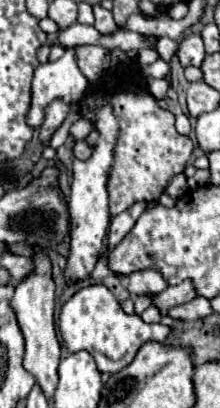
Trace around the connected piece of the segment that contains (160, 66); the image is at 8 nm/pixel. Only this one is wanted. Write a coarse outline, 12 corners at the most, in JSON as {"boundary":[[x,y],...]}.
{"boundary":[[161,57],[142,70],[143,76],[165,78],[169,64]]}

